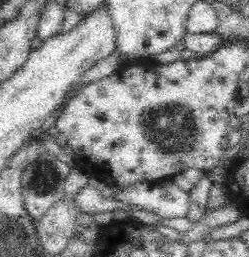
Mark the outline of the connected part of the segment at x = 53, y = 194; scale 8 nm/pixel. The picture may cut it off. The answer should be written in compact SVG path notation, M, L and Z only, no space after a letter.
M44 150L22 173L22 198L34 222L41 221L47 210L65 197L64 181L73 164L63 163L57 155Z

